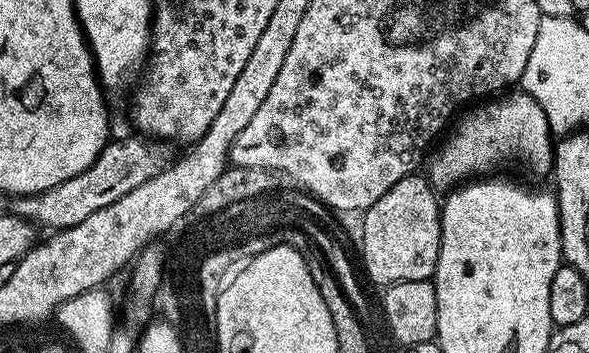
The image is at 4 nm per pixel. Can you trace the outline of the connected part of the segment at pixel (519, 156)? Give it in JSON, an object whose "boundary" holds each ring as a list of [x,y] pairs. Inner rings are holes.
{"boundary":[[[506,92],[493,100],[471,105],[465,111],[467,114],[453,123],[454,131],[452,126],[445,135],[446,143],[439,148],[438,155],[429,159],[428,177],[435,187],[454,188],[467,180],[493,175],[497,171],[494,169],[505,162],[519,162],[534,174],[551,173],[556,142],[550,133],[544,108],[540,108],[532,96],[521,92],[510,93],[514,92]]]}

